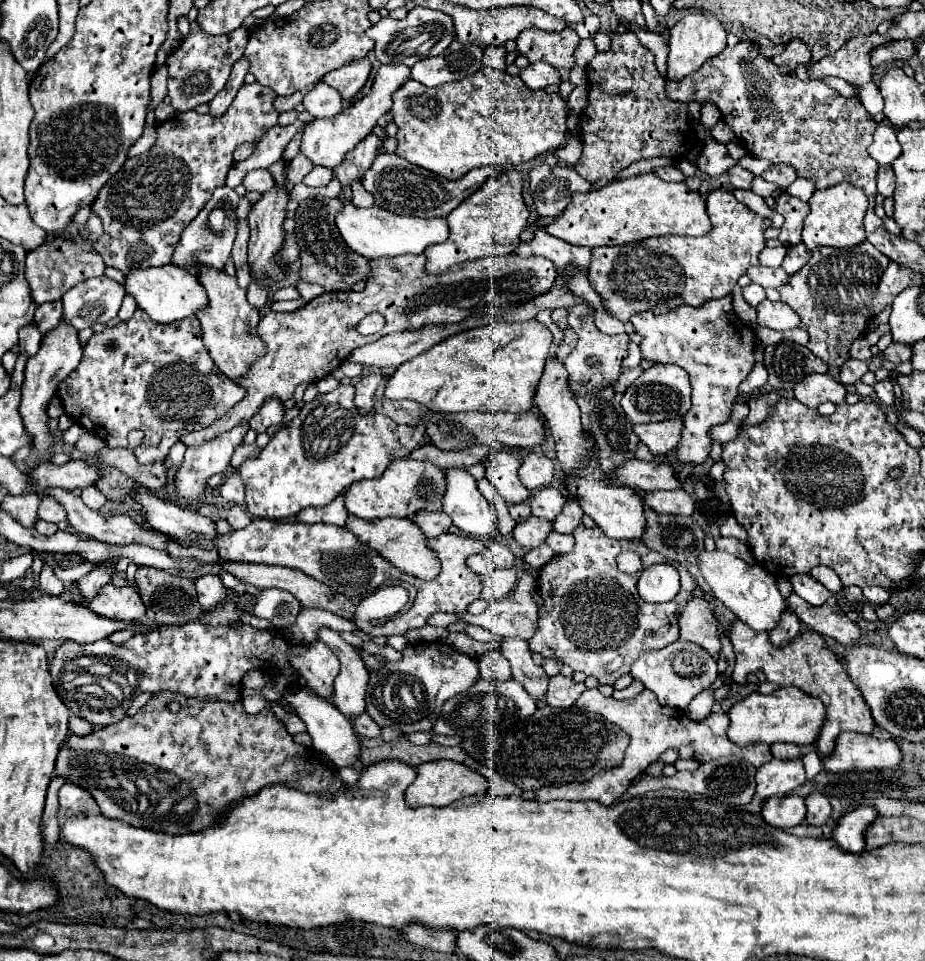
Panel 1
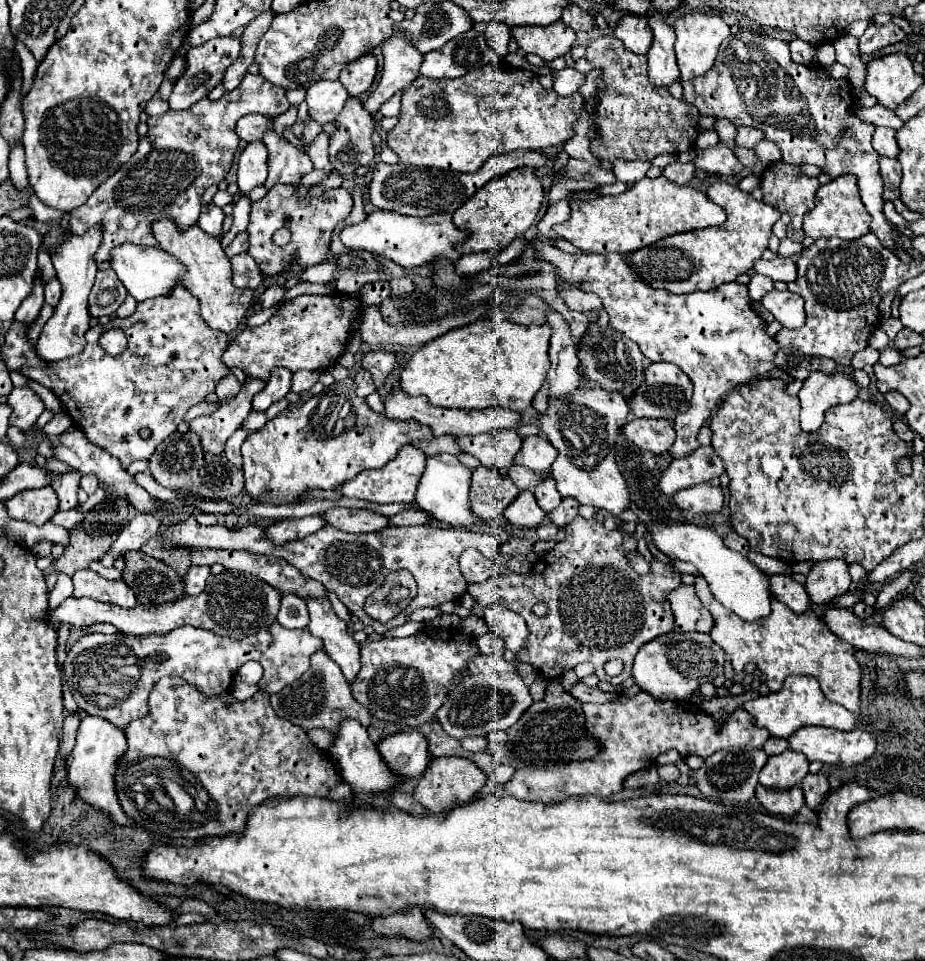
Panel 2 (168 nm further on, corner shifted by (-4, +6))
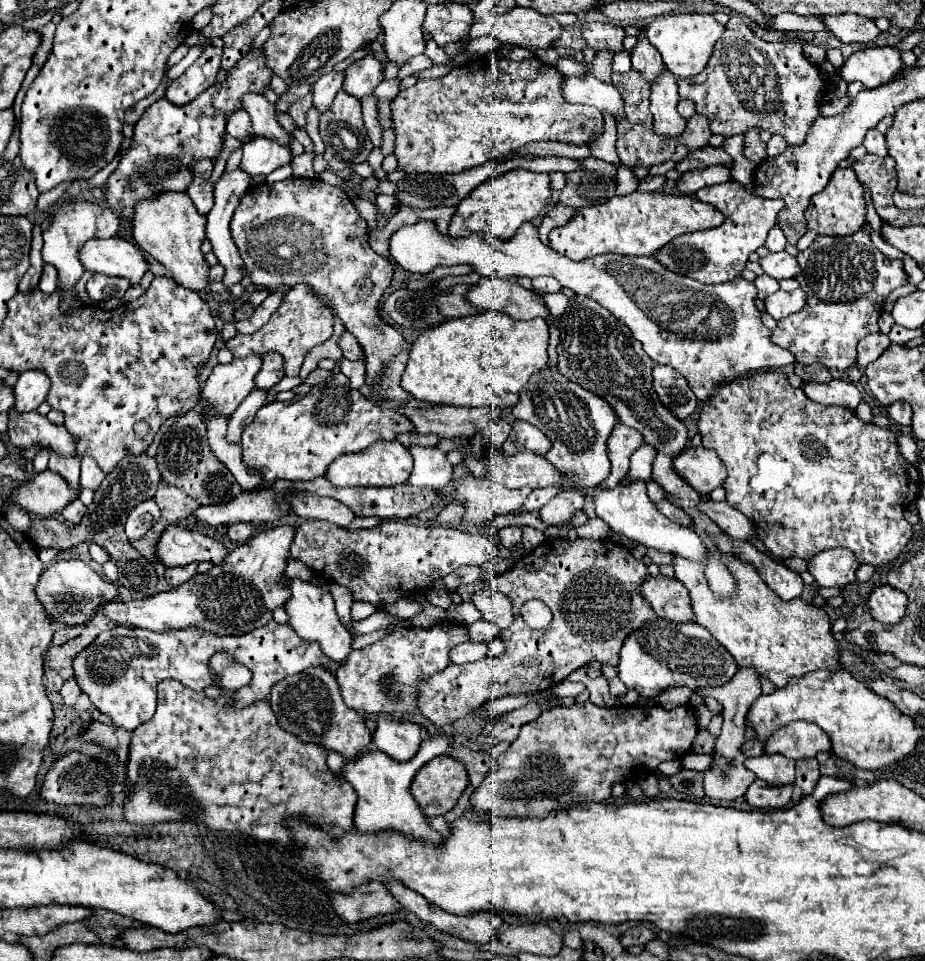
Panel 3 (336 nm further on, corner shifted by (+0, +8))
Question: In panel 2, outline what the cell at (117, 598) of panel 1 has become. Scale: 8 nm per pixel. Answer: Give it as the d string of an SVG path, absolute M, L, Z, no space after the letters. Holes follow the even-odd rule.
M85 568L73 574L73 586L75 598L93 598L97 602L107 602L123 608L135 608L137 598L133 590L123 580L107 580L101 574Z

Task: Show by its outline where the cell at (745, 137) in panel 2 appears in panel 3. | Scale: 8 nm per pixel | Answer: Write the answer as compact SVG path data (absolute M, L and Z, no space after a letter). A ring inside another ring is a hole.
M759 130L747 132L747 136L745 136L745 156L755 164L761 164L767 158L767 146L765 146L765 142L759 140Z

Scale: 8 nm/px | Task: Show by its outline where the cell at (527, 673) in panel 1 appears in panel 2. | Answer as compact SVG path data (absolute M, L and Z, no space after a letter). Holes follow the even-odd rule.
M491 604L485 608L485 622L489 626L491 632L495 632L499 638L503 638L507 650L513 650L513 652L521 652L527 648L527 626L525 626L525 620L501 606L501 604Z

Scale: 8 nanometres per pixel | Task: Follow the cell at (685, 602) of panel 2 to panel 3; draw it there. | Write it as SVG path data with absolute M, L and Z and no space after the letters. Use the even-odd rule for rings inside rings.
M645 576L643 584L639 586L641 596L649 602L651 610L667 618L671 622L691 622L691 602L687 596L687 588L679 584L679 580L671 580L667 576Z

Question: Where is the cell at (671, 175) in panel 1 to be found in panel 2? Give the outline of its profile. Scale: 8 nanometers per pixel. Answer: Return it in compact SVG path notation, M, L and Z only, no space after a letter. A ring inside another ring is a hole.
M643 160L643 162L613 162L613 172L617 176L617 180L621 182L627 182L627 184L633 184L637 180L641 180L647 170L651 168L651 162L649 160Z

